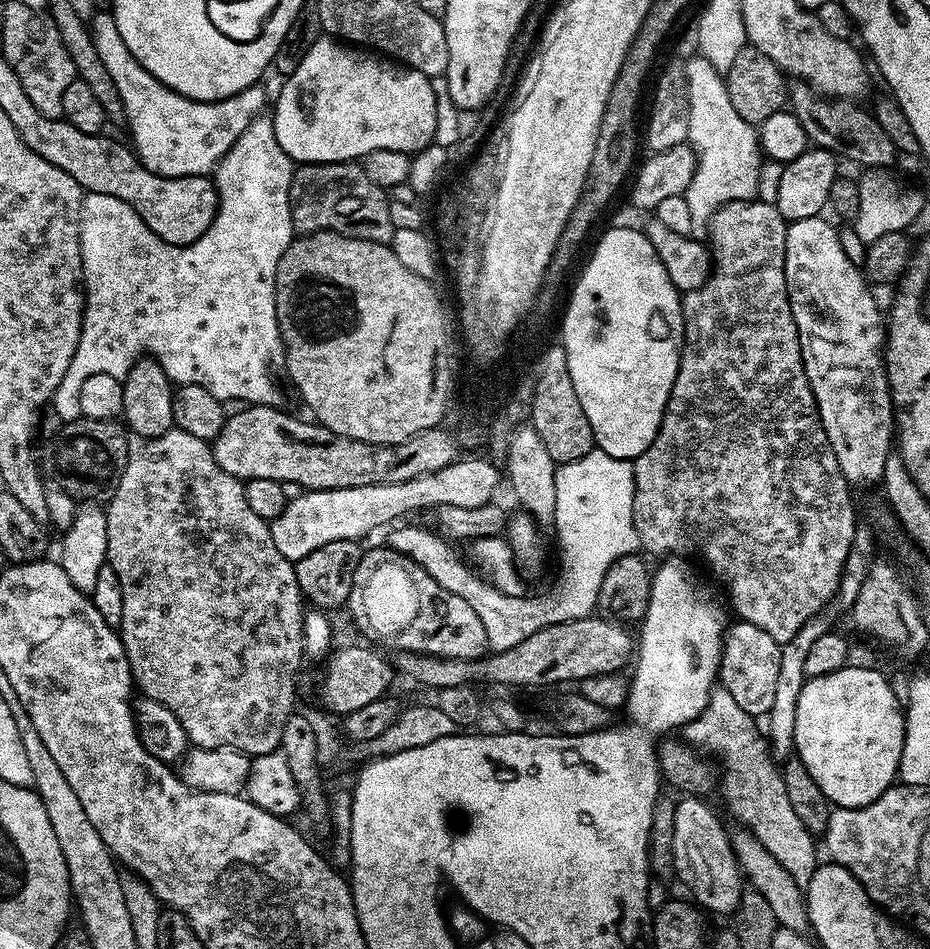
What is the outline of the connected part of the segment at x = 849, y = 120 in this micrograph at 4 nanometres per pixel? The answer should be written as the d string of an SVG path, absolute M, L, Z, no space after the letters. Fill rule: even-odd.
M792 82L787 85L791 111L800 120L805 134L815 147L845 156L856 164L865 164L868 170L884 170L888 163L898 156L896 147L886 138L886 130L878 126L875 116L867 107L859 108L859 103L850 100L825 98L812 89L809 84ZM792 104L792 105L791 105Z

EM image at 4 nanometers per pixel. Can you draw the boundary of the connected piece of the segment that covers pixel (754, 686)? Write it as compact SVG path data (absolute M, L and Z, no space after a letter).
M736 622L733 628L731 625L727 629L724 638L724 651L720 654L718 680L723 691L730 693L734 697L734 702L738 702L738 706L742 706L742 710L746 710L746 714L764 718L767 717L770 706L774 706L774 690L778 683L781 647L777 640L770 638L770 634L766 634L766 630L758 630L758 626L753 624Z

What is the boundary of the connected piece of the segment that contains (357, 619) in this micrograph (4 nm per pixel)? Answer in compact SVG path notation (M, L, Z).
M387 546L372 548L363 553L360 565L354 574L354 586L346 605L352 611L352 620L372 640L392 648L393 653L417 652L438 658L478 660L485 655L488 647L486 632L473 608L463 598L444 590L411 558L394 552Z

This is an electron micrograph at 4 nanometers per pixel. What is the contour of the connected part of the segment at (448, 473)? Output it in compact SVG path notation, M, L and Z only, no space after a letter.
M458 458L450 466L446 466L442 470L437 472L431 472L430 474L422 474L418 478L410 478L410 482L398 482L397 484L371 484L370 486L358 486L358 487L342 487L338 490L324 490L324 491L303 491L298 495L294 496L292 499L289 499L287 506L283 508L283 513L279 516L278 519L271 521L269 523L269 528L271 530L271 538L274 541L274 546L281 551L282 556L287 560L295 564L297 561L306 557L307 554L310 554L313 550L318 550L319 547L324 546L329 542L336 541L361 541L362 538L366 537L368 534L372 533L374 530L388 524L391 525L395 523L396 518L404 516L407 512L416 512L419 508L437 508L437 510L443 510L446 508L484 508L488 506L488 503L492 500L492 495L496 492L496 487L499 486L501 480L502 484L502 472L499 467L493 465L490 461L485 458L479 458L479 460L464 460L464 458Z

